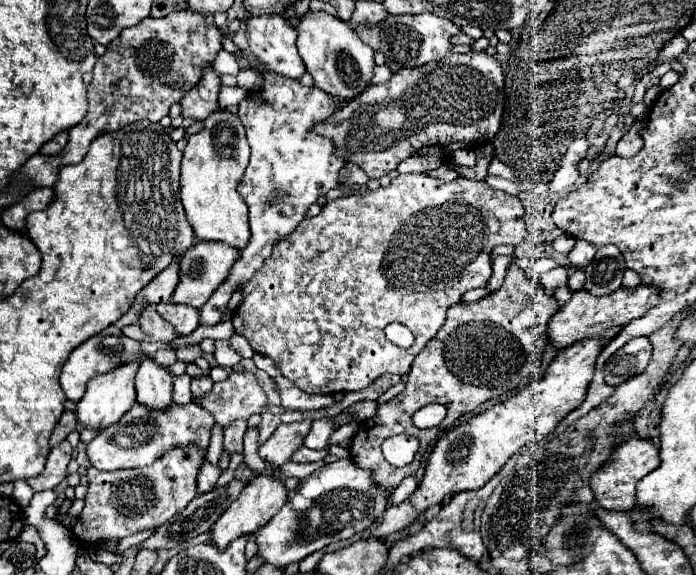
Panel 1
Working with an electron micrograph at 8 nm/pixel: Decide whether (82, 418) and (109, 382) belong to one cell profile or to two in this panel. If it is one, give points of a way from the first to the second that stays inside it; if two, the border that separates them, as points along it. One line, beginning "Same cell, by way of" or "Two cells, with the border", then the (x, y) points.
Same cell, by way of (92, 400)

